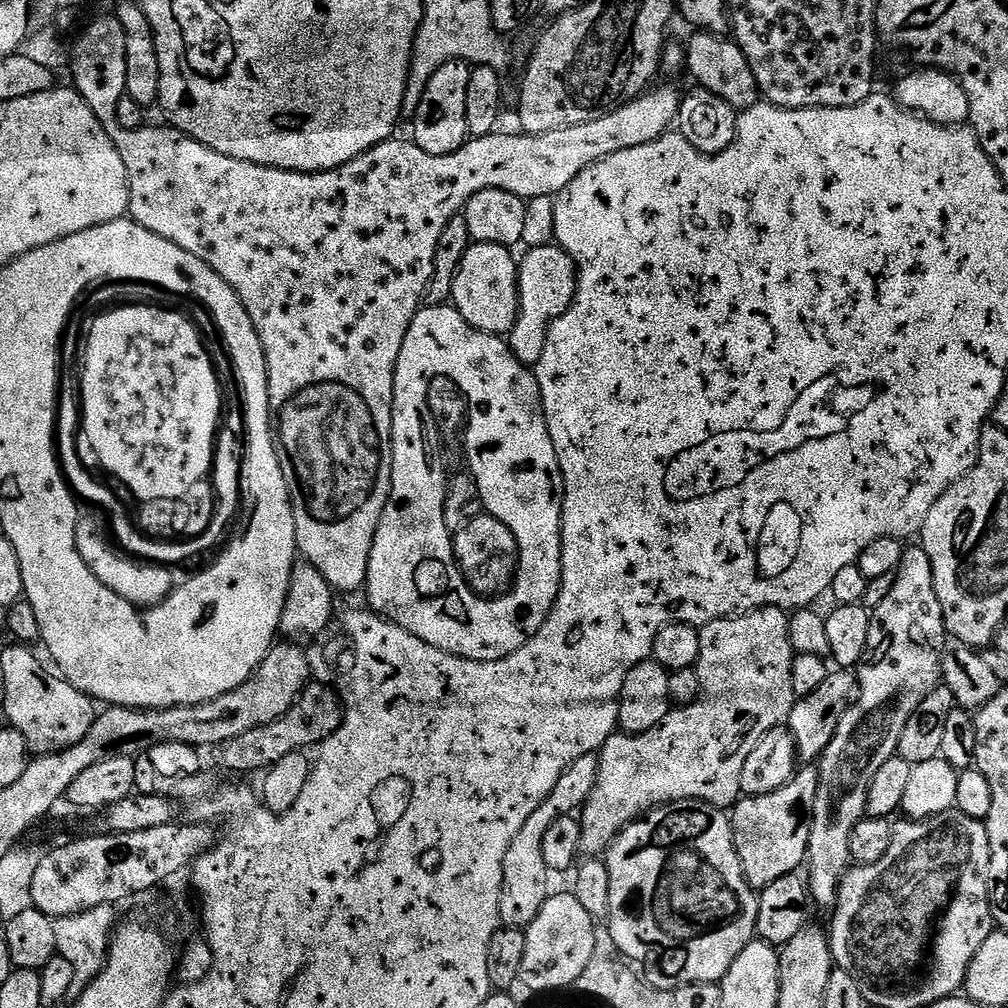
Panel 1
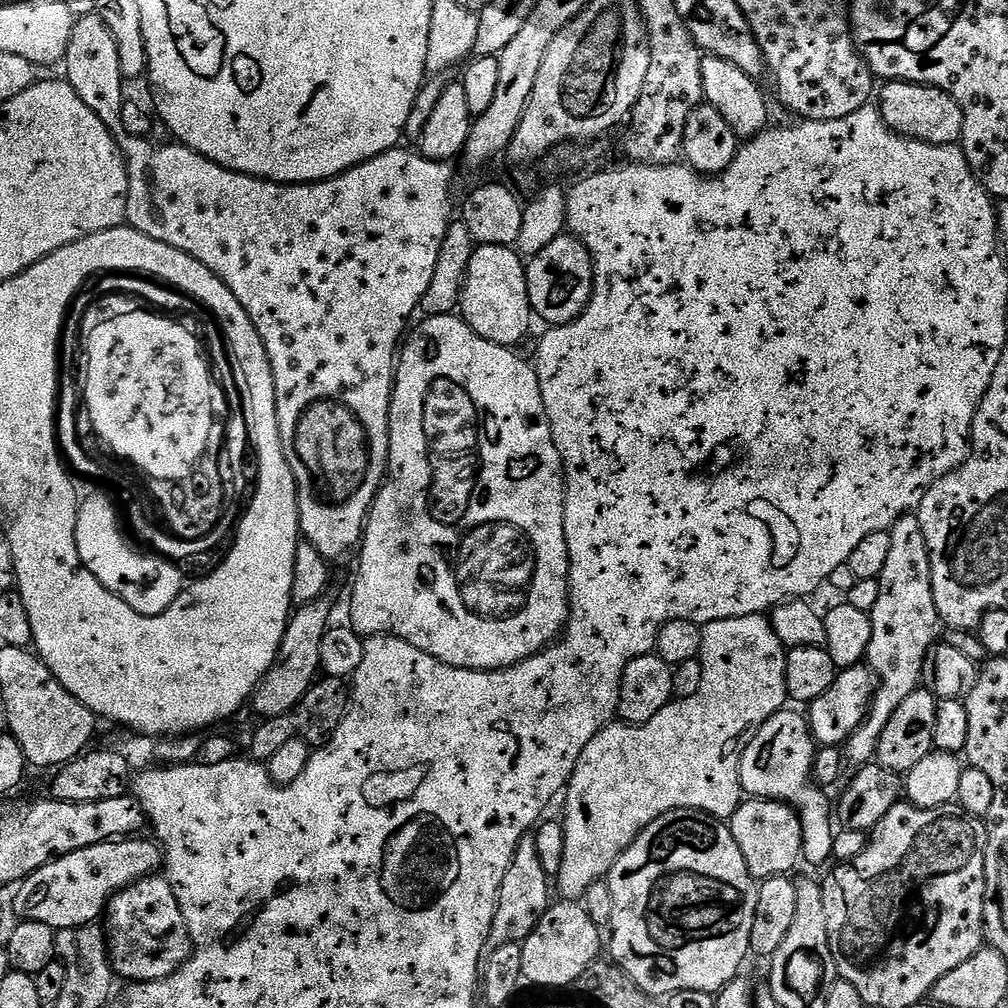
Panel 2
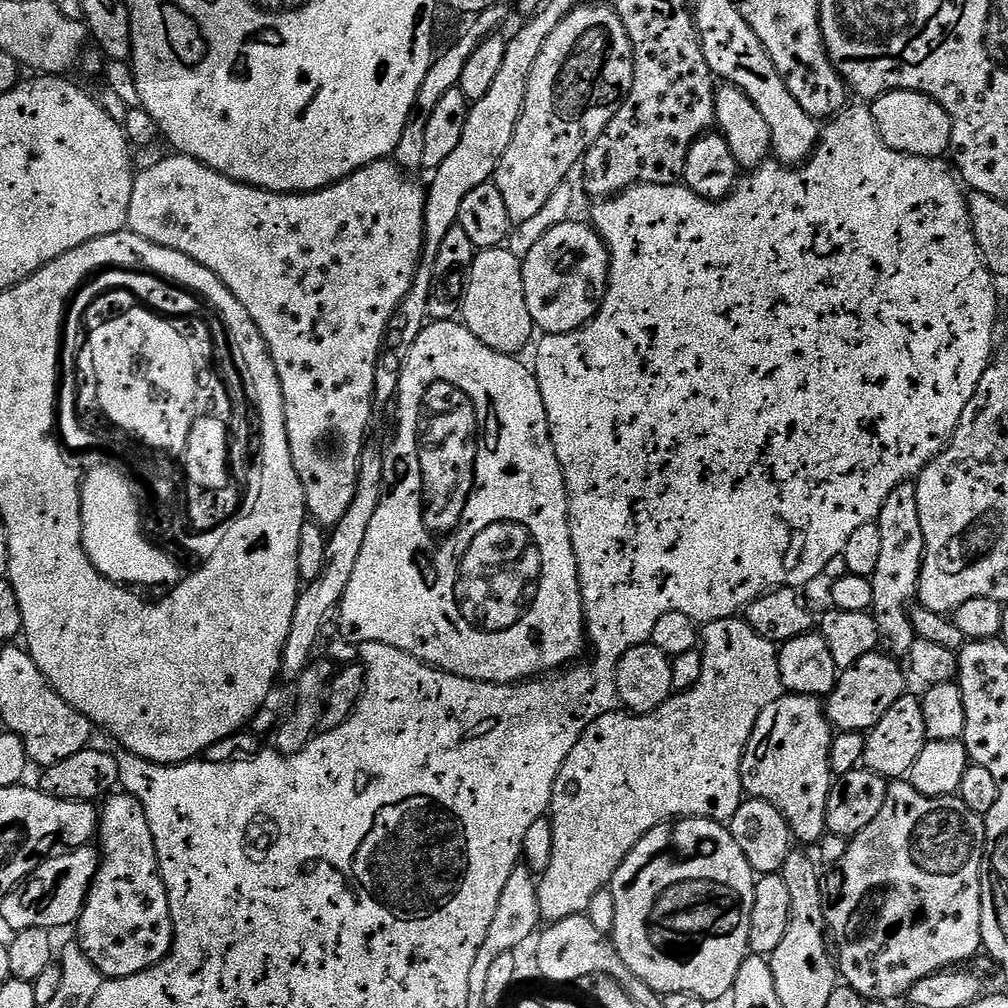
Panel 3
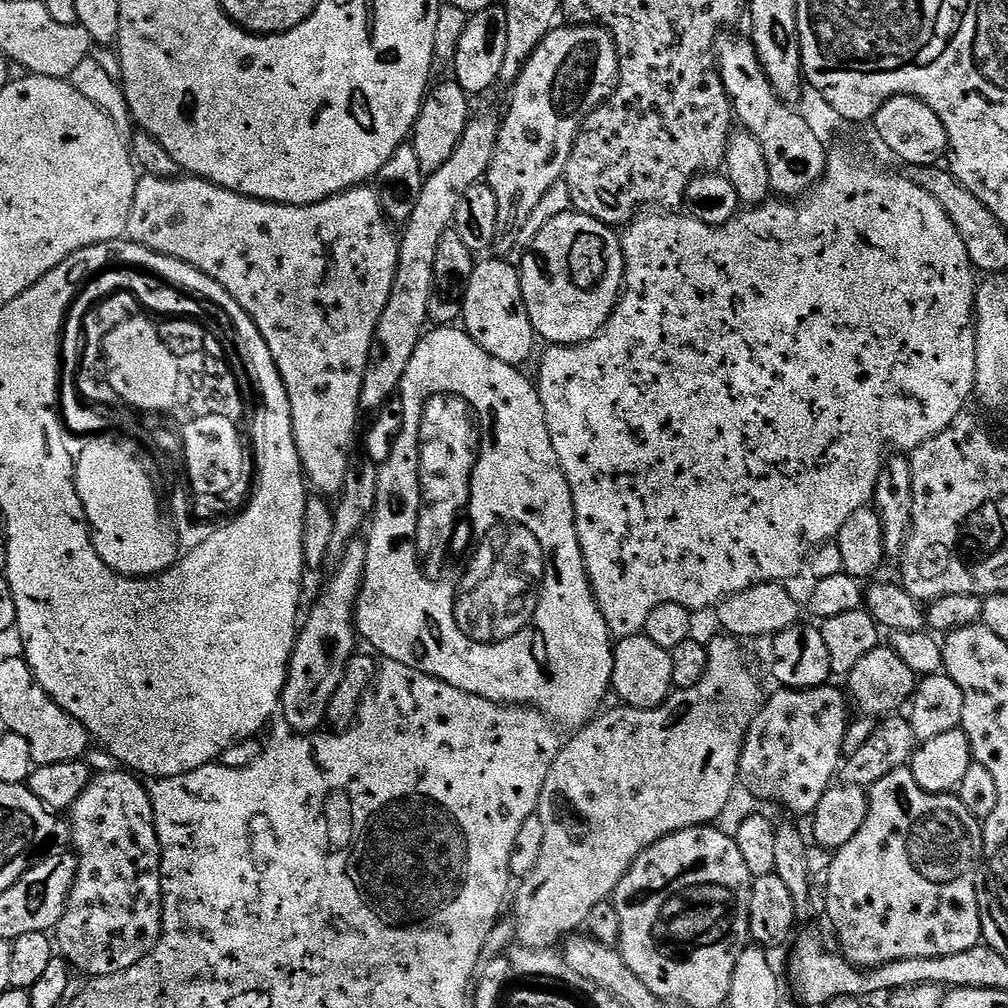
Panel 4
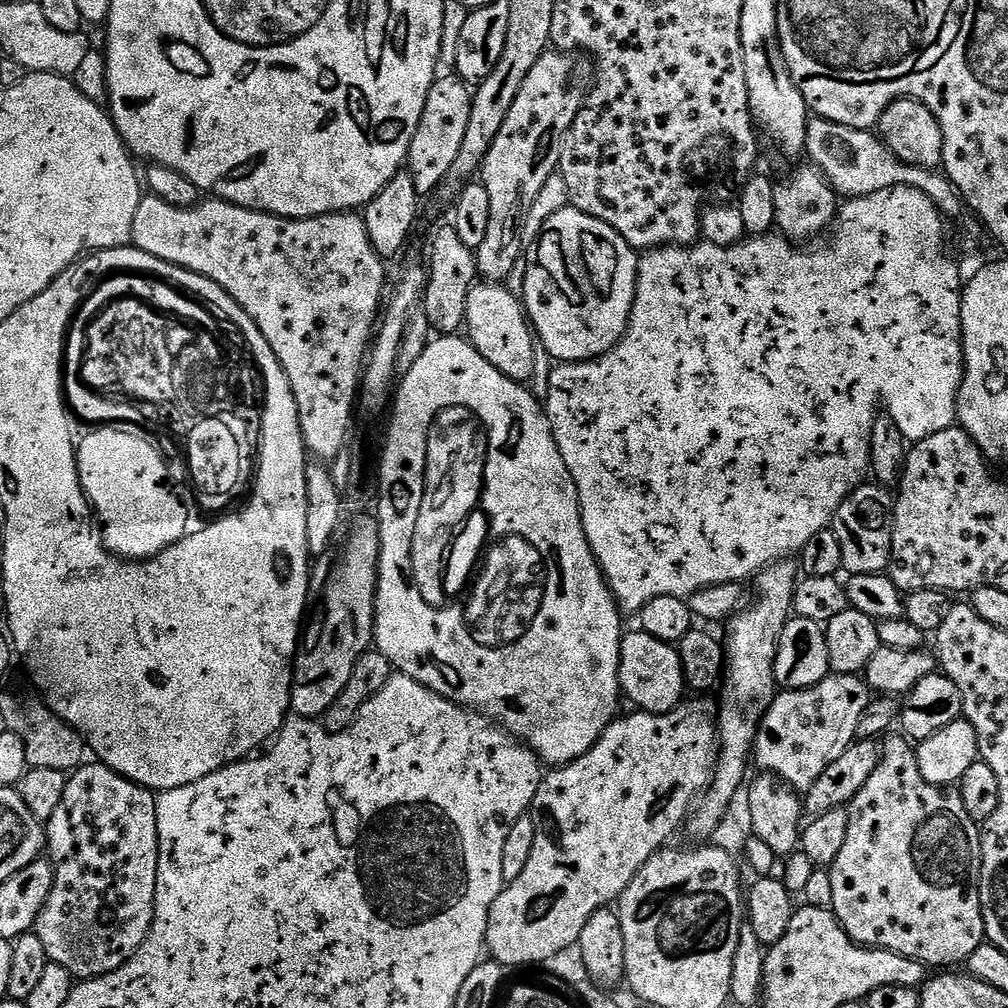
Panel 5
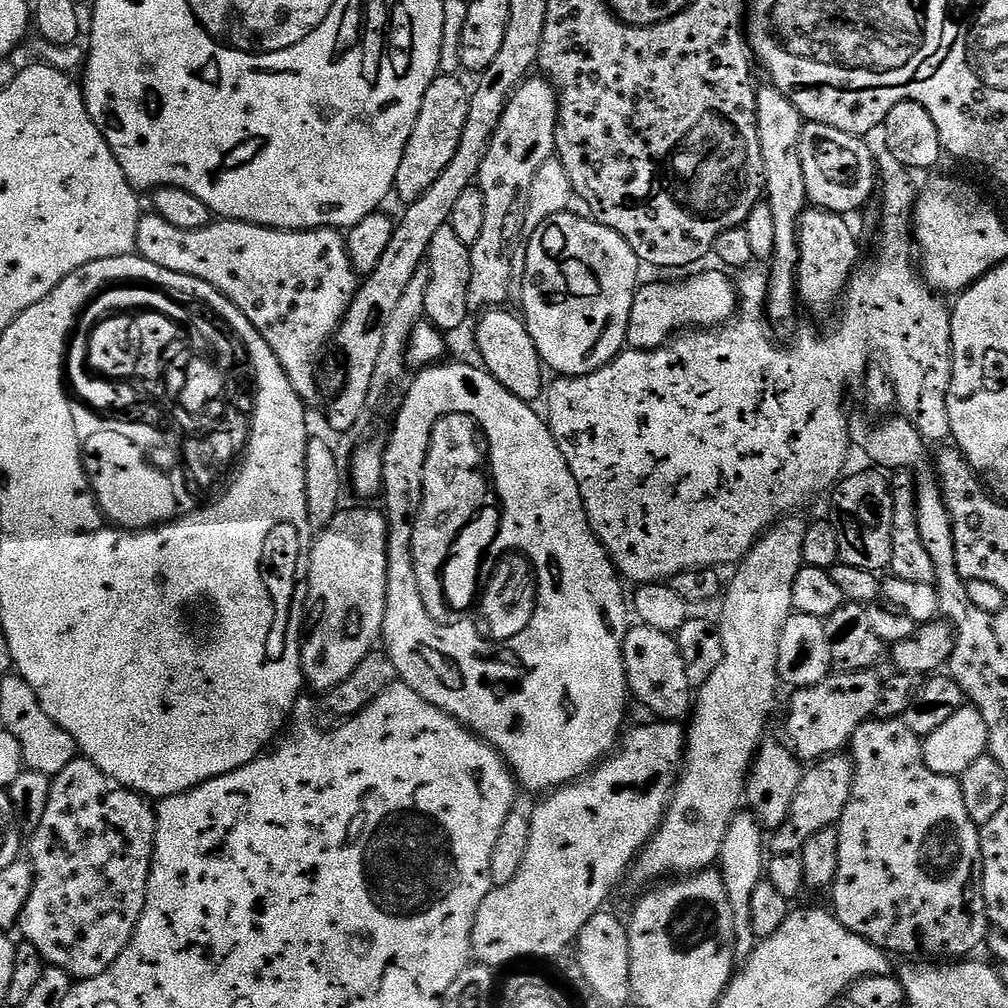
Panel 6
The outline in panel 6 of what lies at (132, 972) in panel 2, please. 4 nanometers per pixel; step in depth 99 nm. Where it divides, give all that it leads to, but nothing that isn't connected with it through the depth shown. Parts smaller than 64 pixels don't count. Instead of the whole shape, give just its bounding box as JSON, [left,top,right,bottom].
[18,758,156,982]

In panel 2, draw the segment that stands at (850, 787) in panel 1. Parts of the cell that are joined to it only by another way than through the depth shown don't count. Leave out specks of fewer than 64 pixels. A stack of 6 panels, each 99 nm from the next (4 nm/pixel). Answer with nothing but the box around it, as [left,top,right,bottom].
[842,515,938,766]

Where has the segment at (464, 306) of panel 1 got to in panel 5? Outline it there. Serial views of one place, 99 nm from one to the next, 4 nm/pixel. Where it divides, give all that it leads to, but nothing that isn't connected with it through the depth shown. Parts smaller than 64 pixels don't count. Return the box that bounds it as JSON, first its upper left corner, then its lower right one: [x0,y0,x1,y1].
[466,282,538,382]

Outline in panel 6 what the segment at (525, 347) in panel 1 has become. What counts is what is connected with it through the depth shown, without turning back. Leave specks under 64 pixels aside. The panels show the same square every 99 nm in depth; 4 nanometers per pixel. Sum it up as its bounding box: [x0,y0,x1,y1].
[518,212,642,378]

